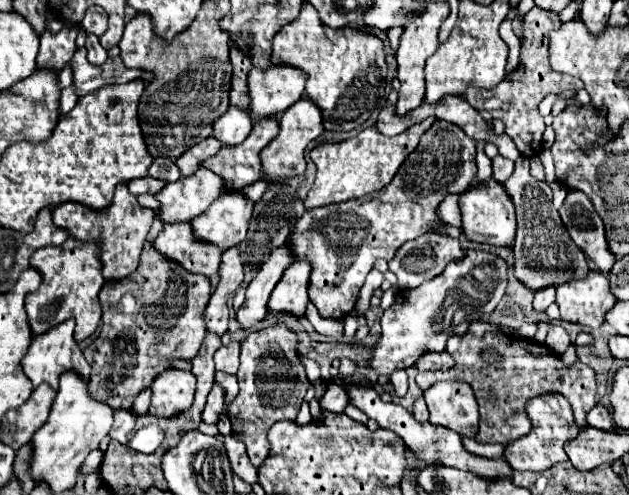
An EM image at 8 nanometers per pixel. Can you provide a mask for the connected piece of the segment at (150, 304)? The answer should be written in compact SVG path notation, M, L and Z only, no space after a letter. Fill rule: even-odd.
M151 241L145 243L139 267L123 277L107 281L99 293L99 301L103 307L103 319L101 319L101 331L93 339L91 345L85 347L85 359L91 365L91 397L97 401L107 401L113 409L129 409L137 397L137 393L143 387L149 387L151 381L167 369L167 361L171 357L177 359L191 359L201 347L201 341L205 337L205 317L203 311L211 299L213 287L211 281L205 275L195 275L187 271L183 265L179 265L173 259L163 257Z

